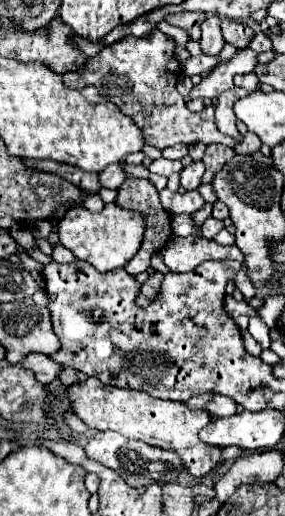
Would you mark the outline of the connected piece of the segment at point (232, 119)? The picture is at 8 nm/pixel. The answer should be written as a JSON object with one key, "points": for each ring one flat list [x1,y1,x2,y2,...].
{"points":[[232,88,224,94,220,94,218,104,216,104,216,126,218,126,218,130,226,136,232,136,236,142,242,142,242,136,236,130,236,116,232,112,232,104,246,94,248,92,242,90,242,88]]}

